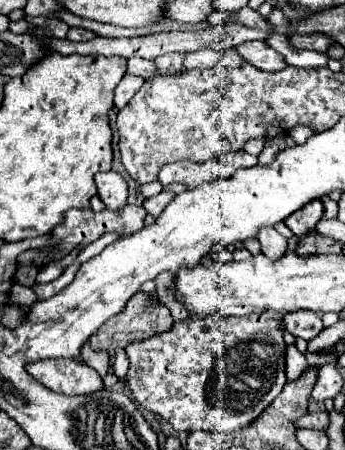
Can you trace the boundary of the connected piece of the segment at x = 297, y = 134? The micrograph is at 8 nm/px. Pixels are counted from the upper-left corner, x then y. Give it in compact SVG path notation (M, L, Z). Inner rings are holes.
M299 125L295 126L289 134L296 144L301 145L304 144L314 132L308 126Z

